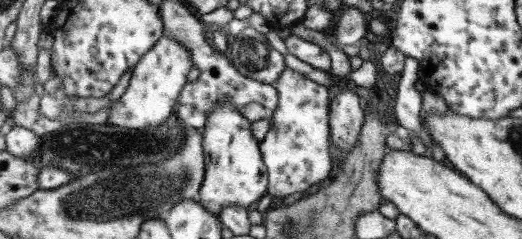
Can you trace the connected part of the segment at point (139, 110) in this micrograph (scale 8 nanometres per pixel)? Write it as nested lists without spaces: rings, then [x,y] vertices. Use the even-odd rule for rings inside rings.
[[[163,36],[154,48],[134,66],[125,92],[111,103],[107,125],[125,129],[145,130],[165,124],[174,115],[179,95],[188,83],[189,72],[195,66],[192,52],[181,42]]]

